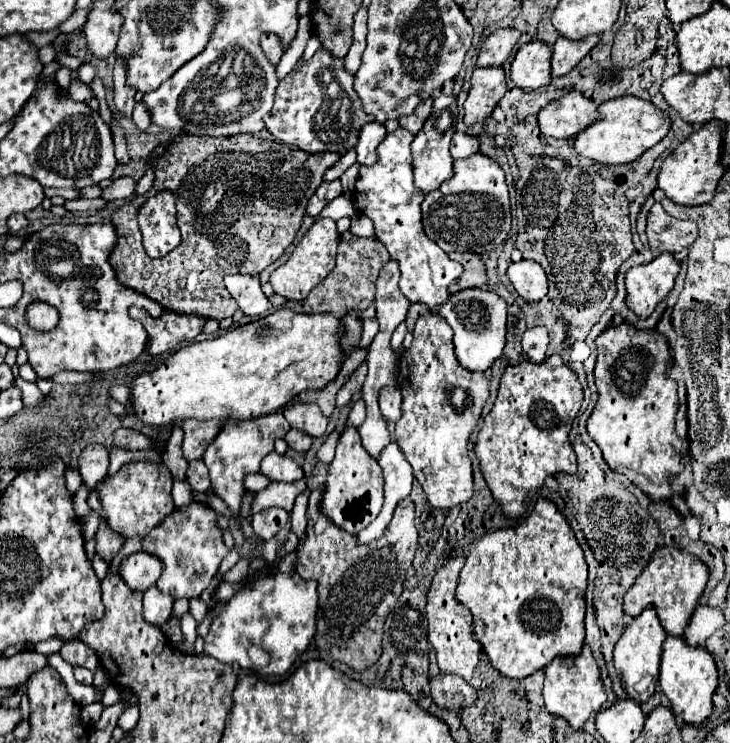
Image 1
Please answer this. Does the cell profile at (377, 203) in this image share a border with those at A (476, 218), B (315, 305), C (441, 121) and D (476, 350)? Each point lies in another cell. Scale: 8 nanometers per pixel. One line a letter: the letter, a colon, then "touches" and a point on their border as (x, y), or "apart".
A: touches (424, 229)
B: touches (384, 246)
C: touches (412, 169)
D: touches (444, 303)

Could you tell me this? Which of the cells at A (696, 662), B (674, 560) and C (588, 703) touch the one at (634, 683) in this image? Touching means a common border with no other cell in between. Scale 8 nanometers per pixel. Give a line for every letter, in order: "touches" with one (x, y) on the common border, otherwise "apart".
A: touches (660, 658)
B: touches (656, 616)
C: apart

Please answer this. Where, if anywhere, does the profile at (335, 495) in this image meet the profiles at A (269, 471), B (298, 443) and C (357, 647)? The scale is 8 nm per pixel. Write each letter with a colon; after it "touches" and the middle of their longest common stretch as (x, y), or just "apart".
A: apart
B: apart
C: touches (330, 518)

